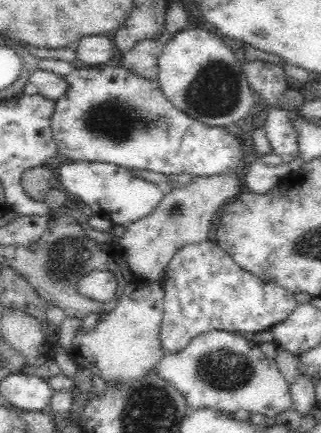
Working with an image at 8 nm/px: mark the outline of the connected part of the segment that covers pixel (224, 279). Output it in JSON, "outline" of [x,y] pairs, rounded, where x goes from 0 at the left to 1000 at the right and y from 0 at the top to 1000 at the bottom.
{"outline":[[[657,554],[579,564],[555,573],[526,603],[502,649],[511,674],[511,725],[495,781],[514,818],[570,808],[607,774],[623,774],[639,764],[701,760],[704,764],[757,767],[785,778],[791,769],[838,762],[854,748],[897,737],[931,702],[919,695],[919,674],[900,674],[866,656],[835,651],[757,624]]]}

